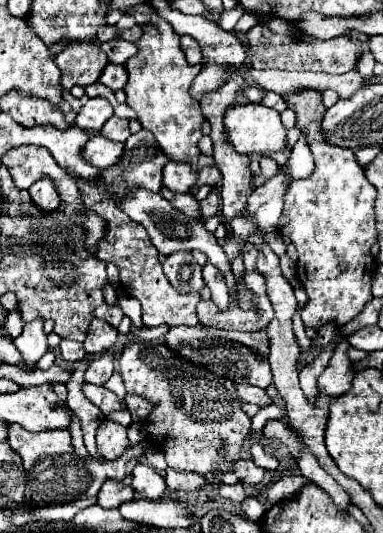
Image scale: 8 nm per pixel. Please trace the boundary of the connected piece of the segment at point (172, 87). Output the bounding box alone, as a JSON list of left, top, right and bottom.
[124,18,204,172]

